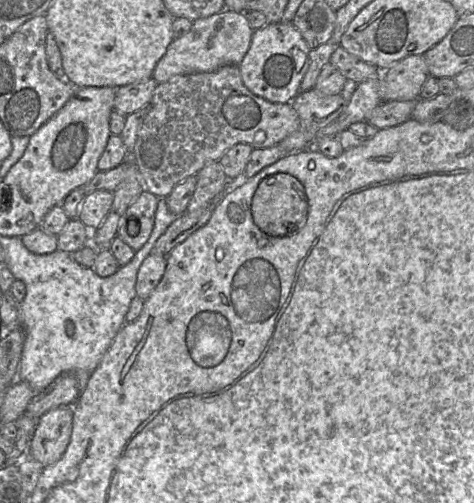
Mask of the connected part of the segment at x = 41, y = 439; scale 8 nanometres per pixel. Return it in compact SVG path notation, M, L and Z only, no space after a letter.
M58 407L45 413L37 422L27 455L44 468L56 463L68 447L72 424L72 407Z

